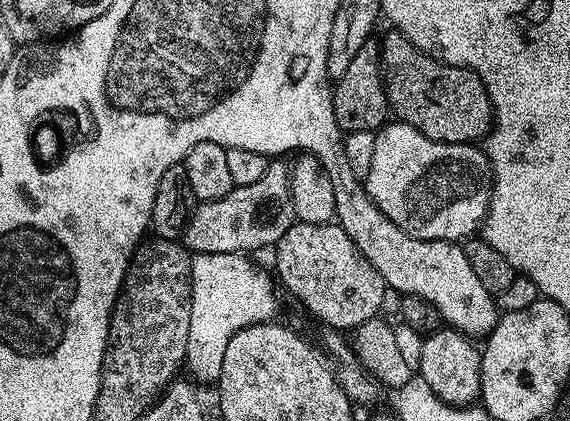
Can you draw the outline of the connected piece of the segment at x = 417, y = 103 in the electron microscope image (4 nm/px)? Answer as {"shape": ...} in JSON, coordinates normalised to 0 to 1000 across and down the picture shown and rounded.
{"shape":[[[684,76],[674,83],[661,126],[684,266],[761,335],[789,344],[835,337],[840,314],[844,321],[865,283],[847,190],[825,162],[784,154],[742,126],[709,78]]]}

